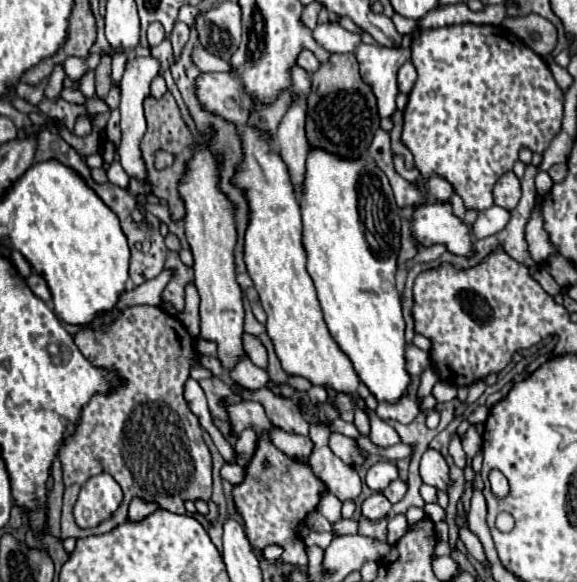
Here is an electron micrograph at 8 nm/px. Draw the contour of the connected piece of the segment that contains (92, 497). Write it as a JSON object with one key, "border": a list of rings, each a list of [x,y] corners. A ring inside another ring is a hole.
{"border":[[[94,476],[80,488],[74,520],[80,528],[96,528],[122,504],[122,488],[112,476]]]}

